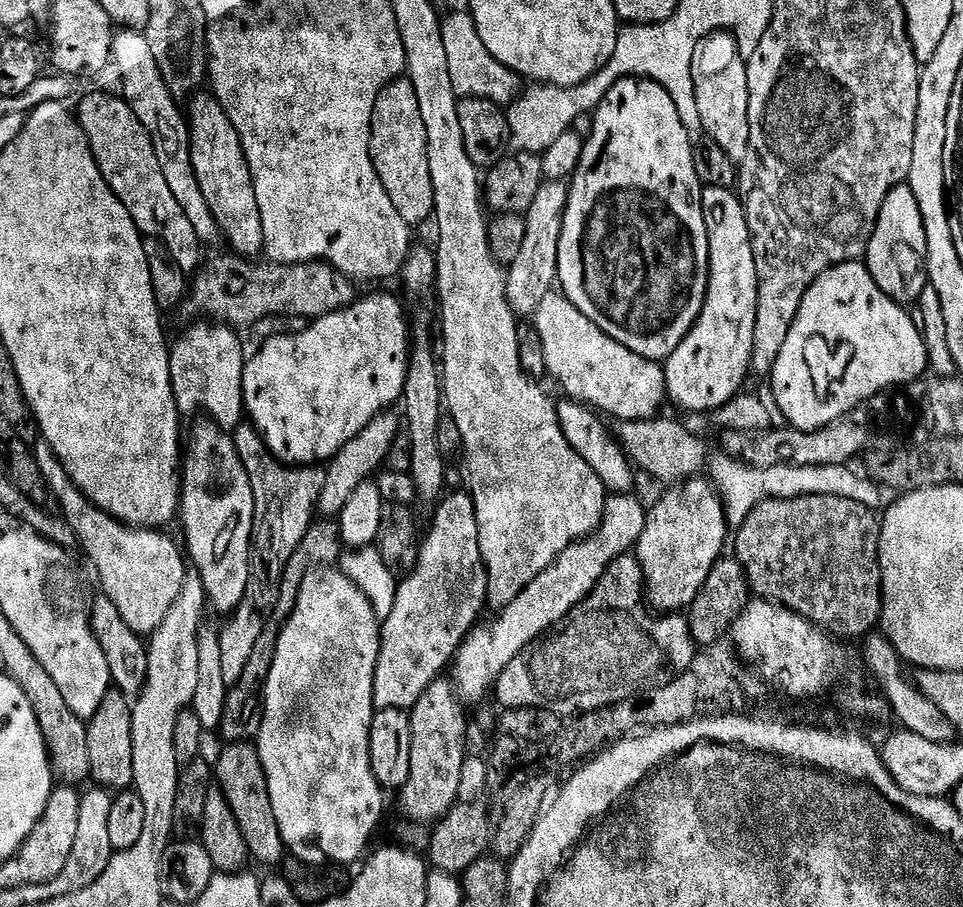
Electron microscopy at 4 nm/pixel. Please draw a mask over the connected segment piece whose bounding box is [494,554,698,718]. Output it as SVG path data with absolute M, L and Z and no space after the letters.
M635 555L619 556L618 559L613 561L600 578L592 596L594 600L602 600L602 606L592 604L593 602L585 602L574 606L574 610L564 619L563 624L551 632L545 632L543 637L533 642L533 644L527 644L520 654L512 659L510 666L506 666L506 670L500 675L500 679L494 685L496 696L501 700L501 705L504 708L545 708L556 713L561 718L567 718L567 716L576 718L585 712L597 712L599 708L622 702L638 692L645 692L651 688L668 684L674 678L678 678L678 674L682 674L682 670L686 670L686 666L690 666L690 662L697 654L698 646L692 641L688 617L684 614L657 614L649 607L646 603L646 593L644 591L644 576L641 573L641 566L637 562Z

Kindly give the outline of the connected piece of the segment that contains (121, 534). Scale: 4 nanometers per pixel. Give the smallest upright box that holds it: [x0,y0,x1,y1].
[34,438,186,637]

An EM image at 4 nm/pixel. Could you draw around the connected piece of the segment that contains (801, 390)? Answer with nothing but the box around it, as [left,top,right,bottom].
[771,262,930,432]

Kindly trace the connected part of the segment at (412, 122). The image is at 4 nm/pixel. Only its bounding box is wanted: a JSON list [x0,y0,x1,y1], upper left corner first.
[370,78,434,226]

